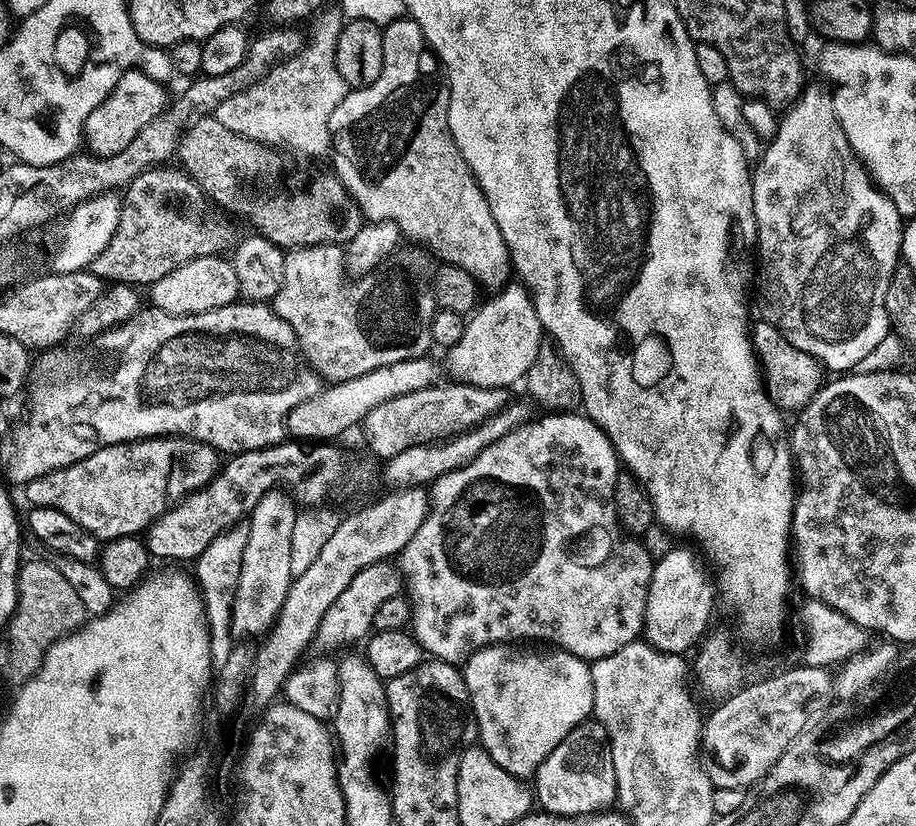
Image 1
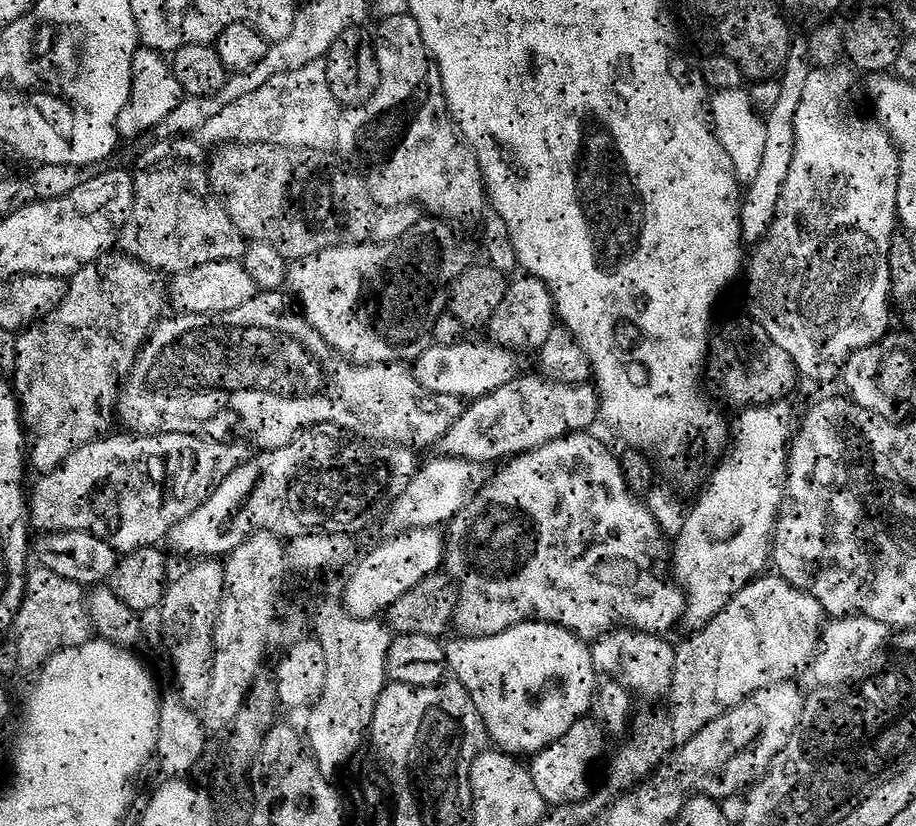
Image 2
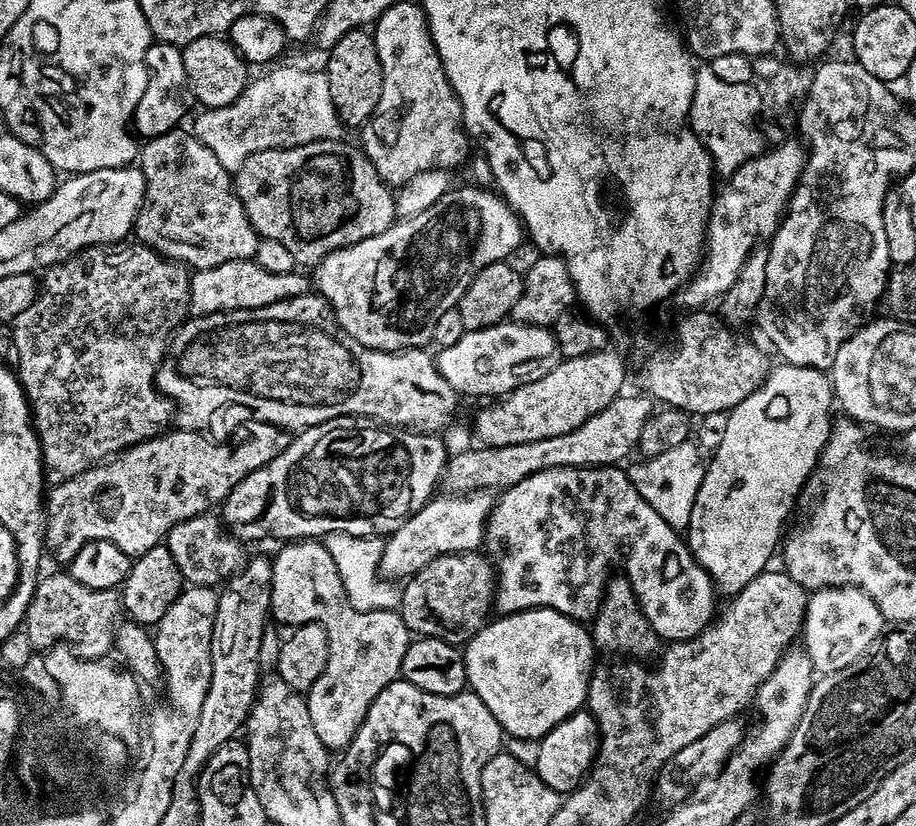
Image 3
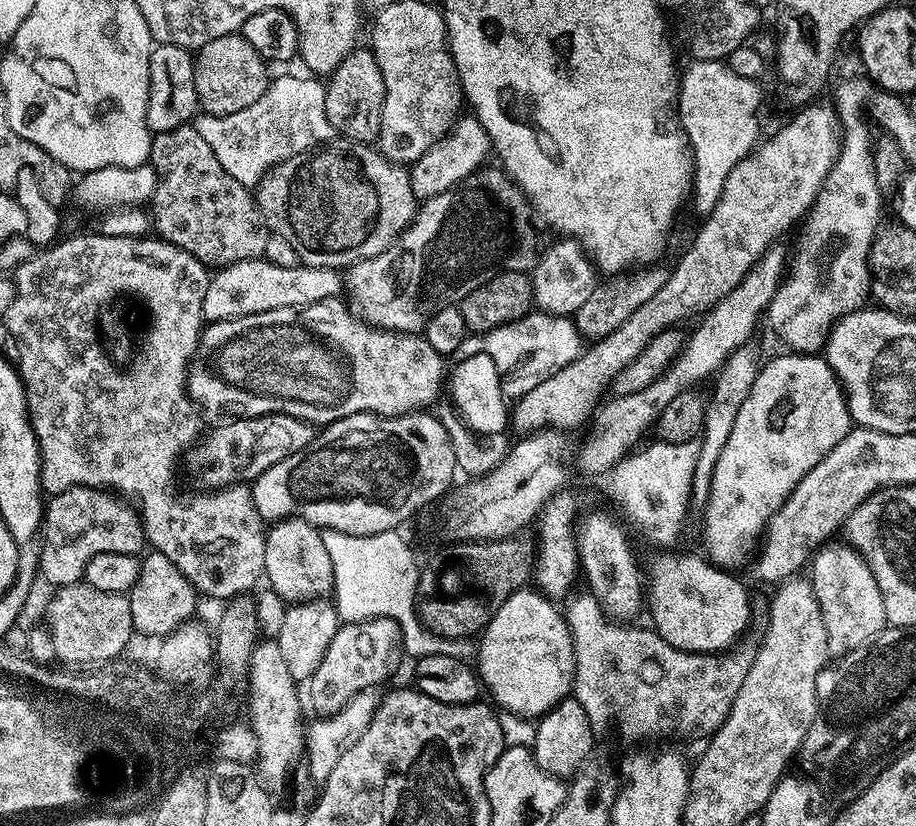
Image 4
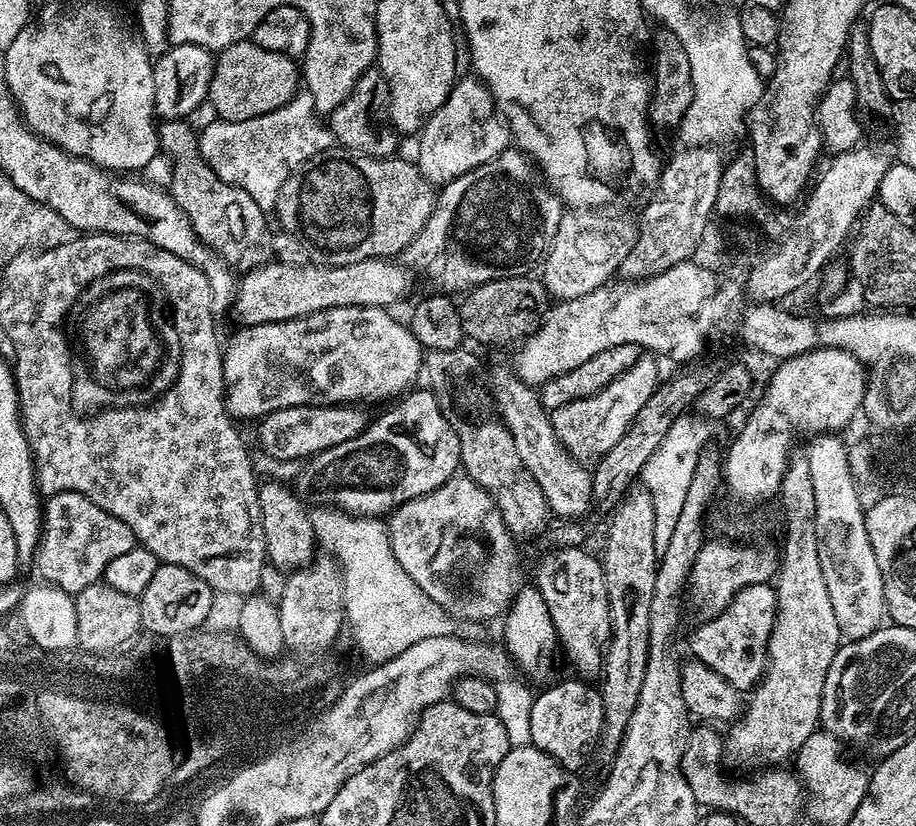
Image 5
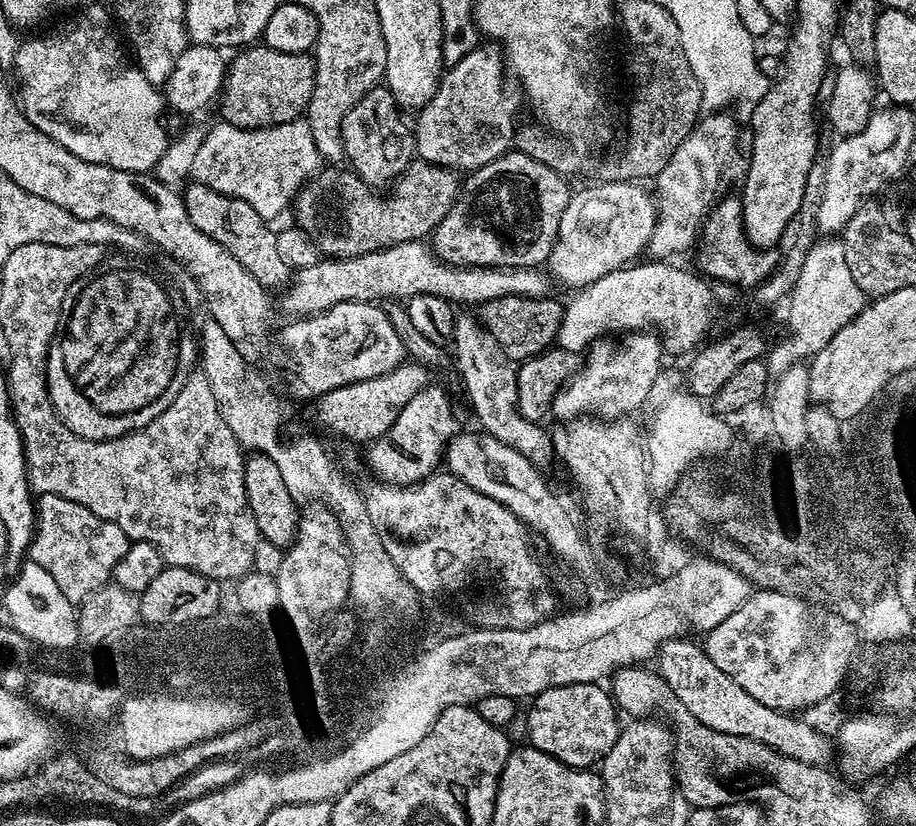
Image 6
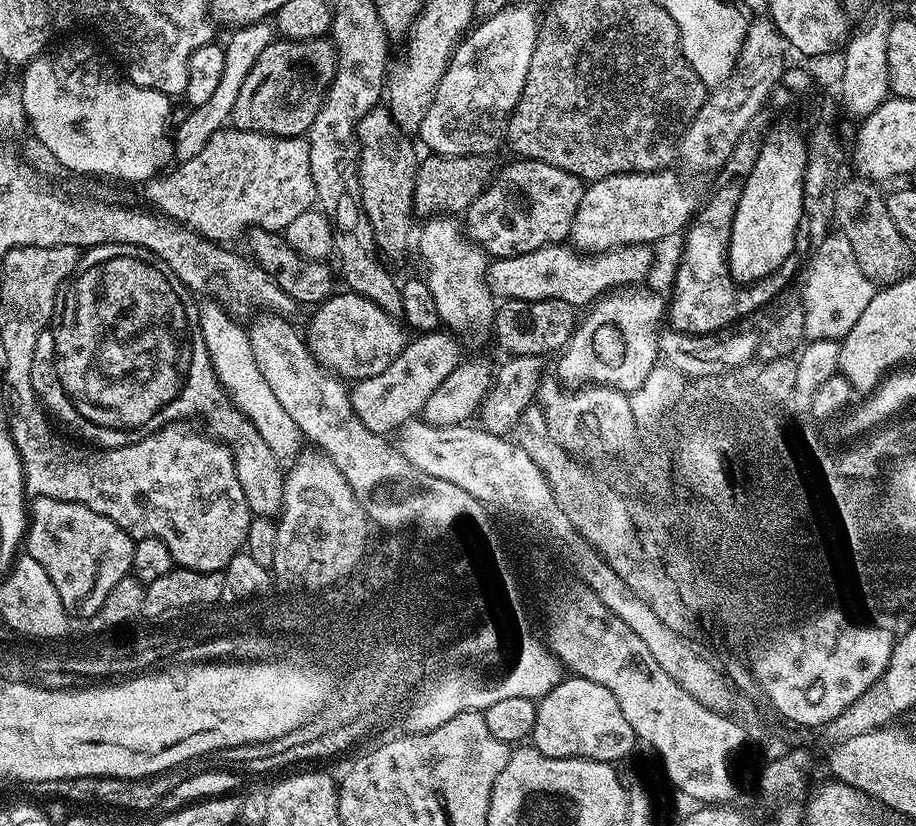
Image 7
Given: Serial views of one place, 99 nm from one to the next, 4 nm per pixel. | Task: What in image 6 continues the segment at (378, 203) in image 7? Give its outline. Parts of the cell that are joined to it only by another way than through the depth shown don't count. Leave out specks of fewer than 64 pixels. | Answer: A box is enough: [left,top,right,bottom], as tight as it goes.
[342,86,414,186]

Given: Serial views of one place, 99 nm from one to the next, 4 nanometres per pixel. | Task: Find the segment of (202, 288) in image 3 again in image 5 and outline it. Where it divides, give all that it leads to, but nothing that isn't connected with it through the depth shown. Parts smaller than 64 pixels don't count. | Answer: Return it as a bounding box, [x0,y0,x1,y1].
[230,258,409,326]

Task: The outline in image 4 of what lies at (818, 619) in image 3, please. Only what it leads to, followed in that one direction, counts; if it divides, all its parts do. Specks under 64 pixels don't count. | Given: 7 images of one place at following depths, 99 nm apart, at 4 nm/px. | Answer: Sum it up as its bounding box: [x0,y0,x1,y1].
[810,541,888,658]

